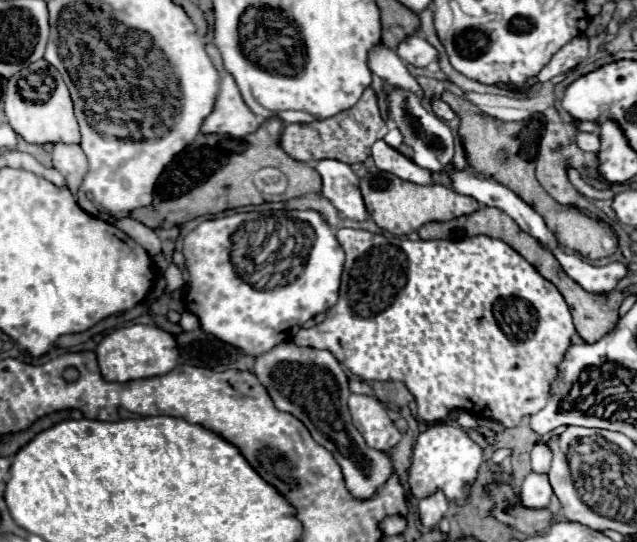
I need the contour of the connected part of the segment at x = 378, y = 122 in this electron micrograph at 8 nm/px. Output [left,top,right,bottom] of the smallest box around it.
[280,87,388,165]

